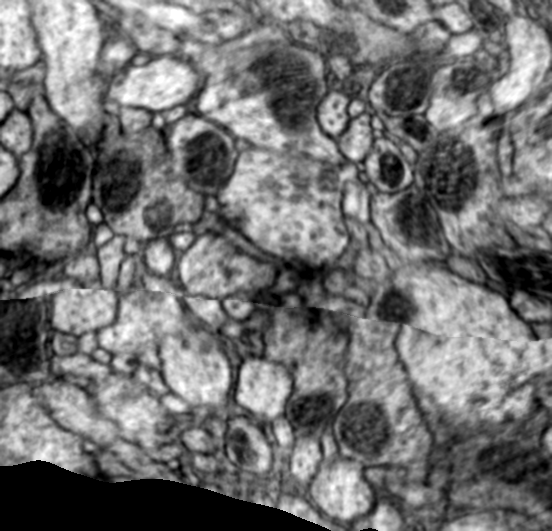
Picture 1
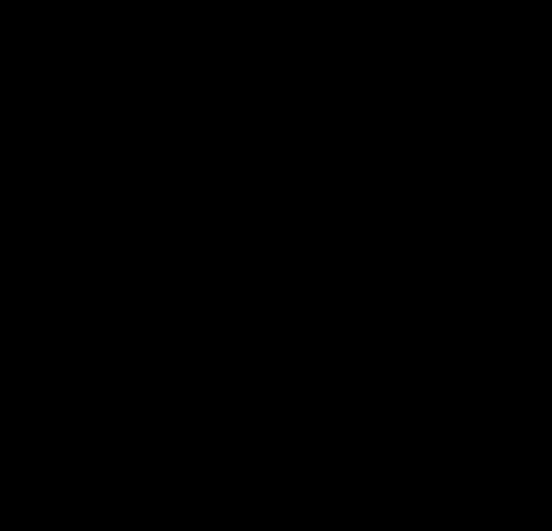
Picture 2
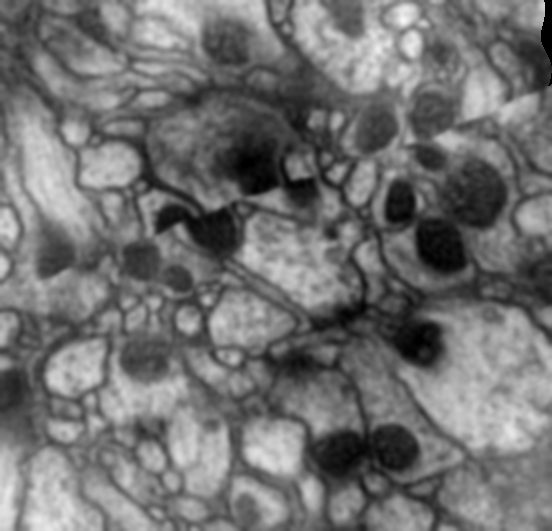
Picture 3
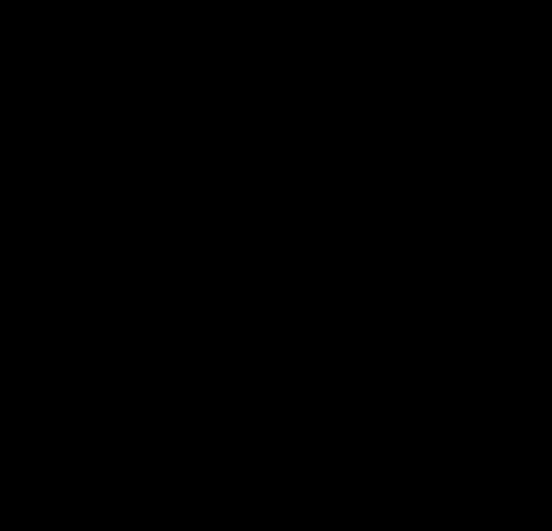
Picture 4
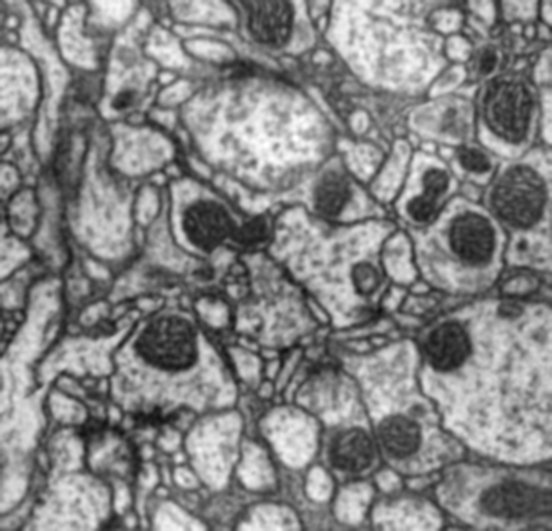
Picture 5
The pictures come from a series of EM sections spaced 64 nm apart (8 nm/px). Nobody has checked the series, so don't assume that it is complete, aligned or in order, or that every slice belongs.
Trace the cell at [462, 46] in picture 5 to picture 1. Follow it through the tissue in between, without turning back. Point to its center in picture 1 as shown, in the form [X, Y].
[450, 15]

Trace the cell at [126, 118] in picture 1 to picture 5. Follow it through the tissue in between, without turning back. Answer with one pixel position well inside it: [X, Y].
[147, 204]

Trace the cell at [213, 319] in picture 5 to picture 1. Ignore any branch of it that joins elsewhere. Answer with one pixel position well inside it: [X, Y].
[157, 256]

